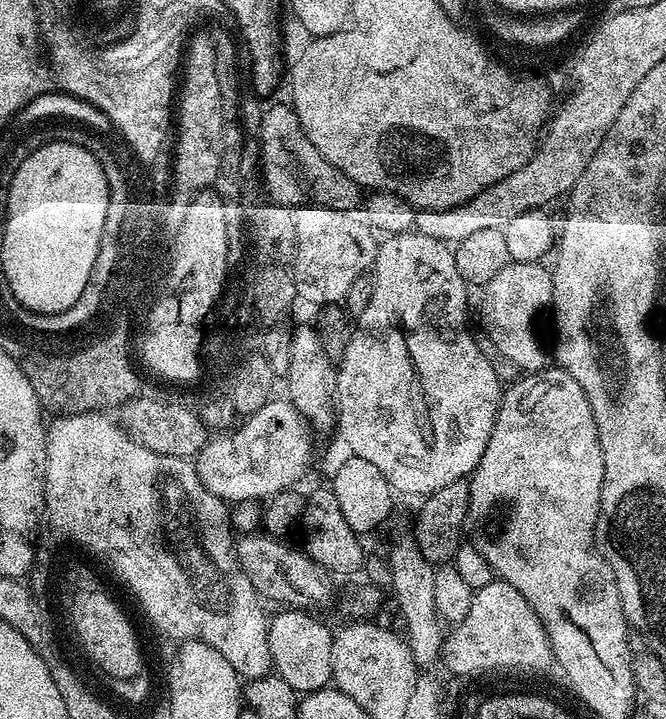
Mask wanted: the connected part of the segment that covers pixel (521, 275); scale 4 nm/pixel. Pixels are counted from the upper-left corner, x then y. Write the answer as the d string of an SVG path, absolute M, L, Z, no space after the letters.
M530 262L508 263L505 268L498 270L490 282L483 285L484 292L484 328L486 337L507 358L510 358L519 371L524 374L541 371L549 363L550 352L544 349L544 344L540 341L540 319L545 319L552 302L552 273L543 263L531 264Z

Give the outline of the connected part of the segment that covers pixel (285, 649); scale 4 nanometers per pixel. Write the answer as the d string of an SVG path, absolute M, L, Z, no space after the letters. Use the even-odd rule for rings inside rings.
M280 610L277 616L271 617L268 626L268 637L270 638L270 654L272 655L272 667L275 675L282 679L297 694L316 692L320 688L327 688L333 683L332 679L332 638L333 629L328 629L322 621L308 610Z

